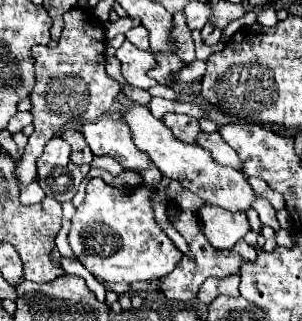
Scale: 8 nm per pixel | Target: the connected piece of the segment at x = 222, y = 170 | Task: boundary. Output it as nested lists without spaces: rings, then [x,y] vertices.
[[[131,106],[125,110],[125,122],[129,124],[133,132],[133,142],[137,148],[149,152],[153,164],[163,172],[163,176],[169,176],[173,180],[179,180],[183,188],[197,194],[205,204],[225,208],[229,212],[247,212],[255,200],[255,192],[247,182],[247,176],[239,170],[233,170],[229,166],[219,166],[211,158],[209,152],[201,146],[185,144],[183,140],[175,138],[173,132],[163,124],[163,120],[157,120],[147,106]]]

